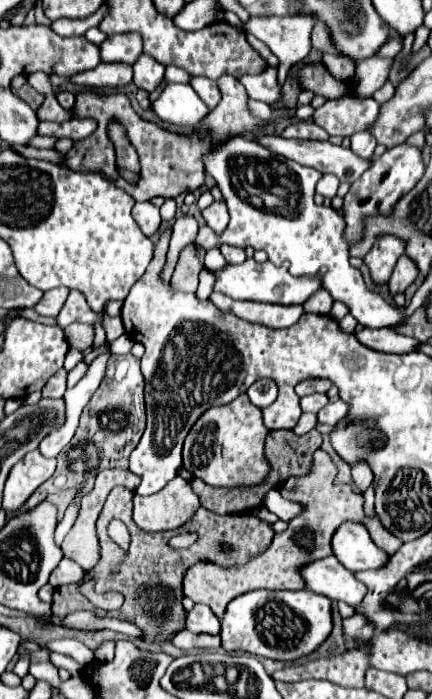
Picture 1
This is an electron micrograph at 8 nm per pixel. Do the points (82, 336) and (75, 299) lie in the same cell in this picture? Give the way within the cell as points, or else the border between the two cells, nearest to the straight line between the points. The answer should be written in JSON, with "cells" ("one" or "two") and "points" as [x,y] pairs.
{"cells":"two","points":[[64,330],[67,326],[70,326],[73,323],[93,325]]}

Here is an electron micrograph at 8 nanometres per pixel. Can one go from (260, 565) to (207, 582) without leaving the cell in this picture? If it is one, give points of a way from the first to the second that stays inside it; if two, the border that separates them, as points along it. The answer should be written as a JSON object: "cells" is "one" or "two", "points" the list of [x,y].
{"cells":"one","points":[[222,585]]}

